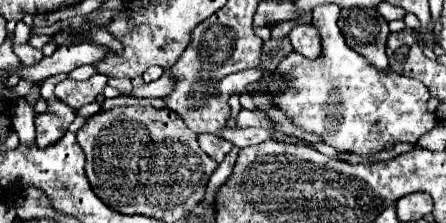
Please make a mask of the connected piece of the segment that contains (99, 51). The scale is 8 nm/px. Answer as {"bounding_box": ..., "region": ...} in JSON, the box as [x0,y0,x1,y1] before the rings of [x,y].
{"bounding_box":[18,42,110,82],"region":[[[94,42],[60,46],[60,48],[56,48],[56,52],[52,56],[42,58],[38,64],[20,66],[18,74],[22,78],[38,82],[38,80],[46,80],[48,76],[54,76],[54,74],[60,74],[60,72],[68,74],[82,64],[96,64],[96,62],[104,60],[108,56],[108,52],[110,52],[108,46],[100,46],[100,44],[94,44]]]}

